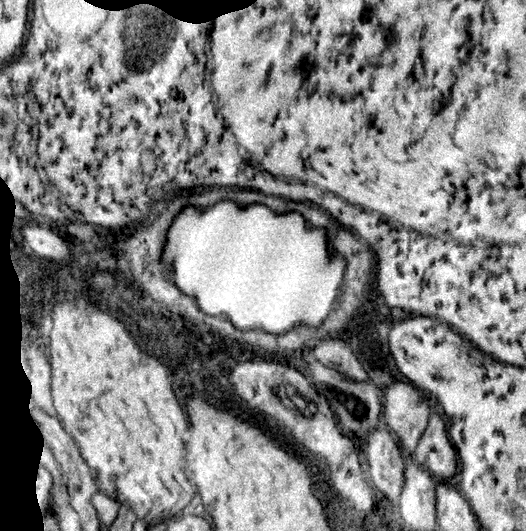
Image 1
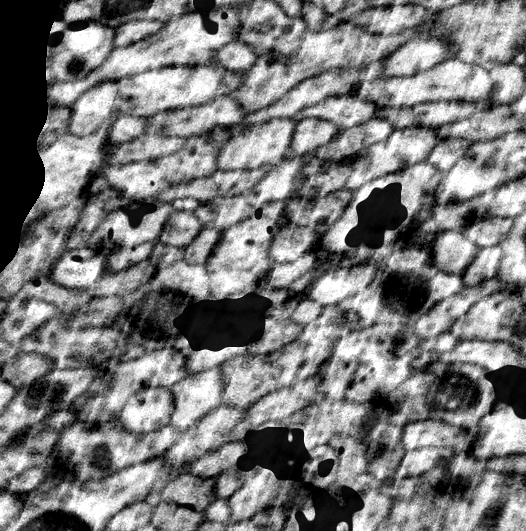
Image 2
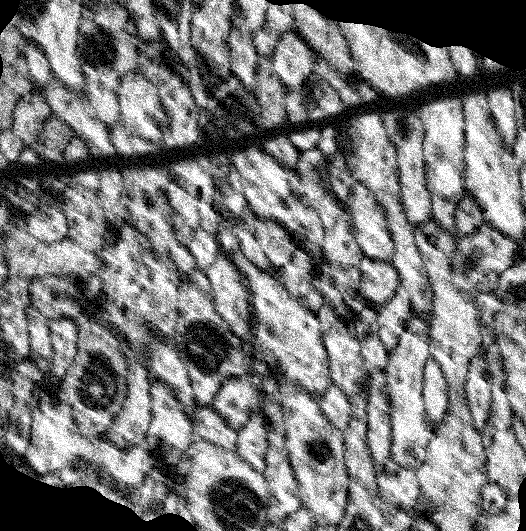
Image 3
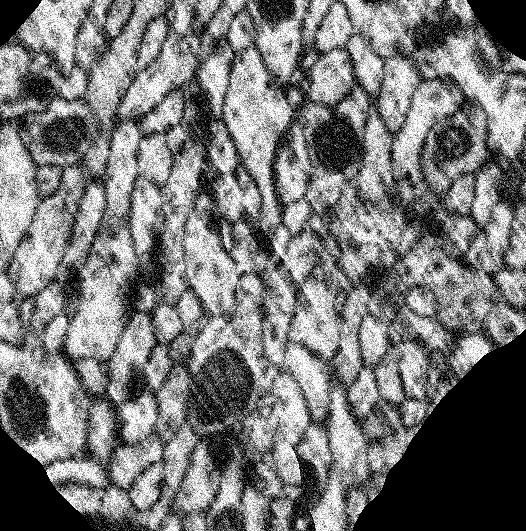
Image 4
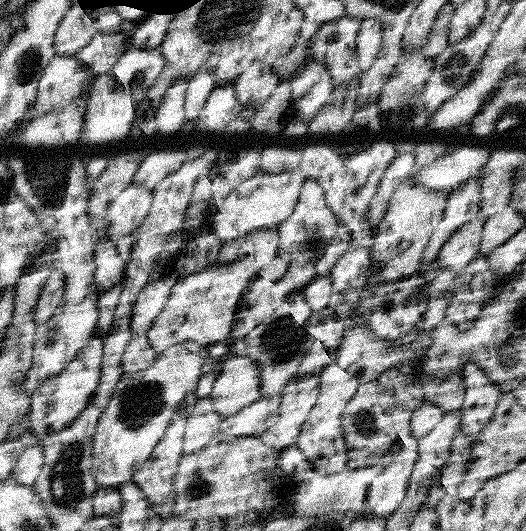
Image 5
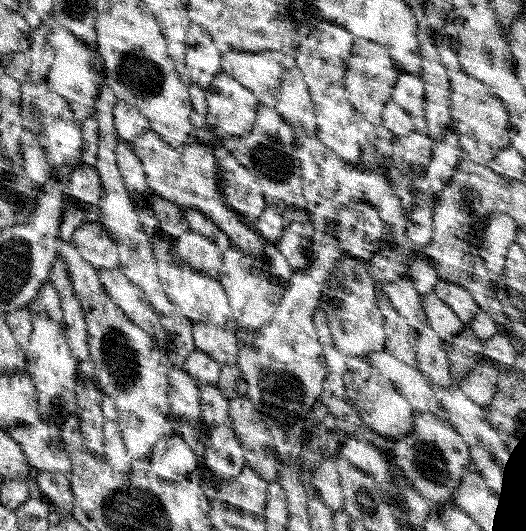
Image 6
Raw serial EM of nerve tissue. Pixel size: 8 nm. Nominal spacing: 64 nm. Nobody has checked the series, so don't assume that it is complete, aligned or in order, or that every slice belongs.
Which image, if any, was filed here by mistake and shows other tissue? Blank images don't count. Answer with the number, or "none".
1

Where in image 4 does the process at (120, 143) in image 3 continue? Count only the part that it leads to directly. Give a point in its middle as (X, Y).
(313, 374)

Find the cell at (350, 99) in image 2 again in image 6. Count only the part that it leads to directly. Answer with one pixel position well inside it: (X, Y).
(84, 192)

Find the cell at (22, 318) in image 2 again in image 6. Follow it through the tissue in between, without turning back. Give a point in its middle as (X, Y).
(274, 516)

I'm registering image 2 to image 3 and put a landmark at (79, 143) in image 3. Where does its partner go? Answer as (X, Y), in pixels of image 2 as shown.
(190, 466)

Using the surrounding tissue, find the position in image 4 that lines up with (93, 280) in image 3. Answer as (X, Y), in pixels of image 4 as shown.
(410, 237)

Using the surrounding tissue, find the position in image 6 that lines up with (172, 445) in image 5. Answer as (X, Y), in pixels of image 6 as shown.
(175, 34)

